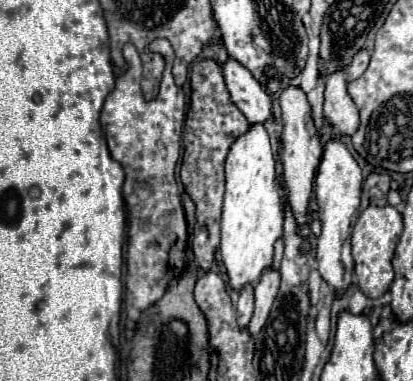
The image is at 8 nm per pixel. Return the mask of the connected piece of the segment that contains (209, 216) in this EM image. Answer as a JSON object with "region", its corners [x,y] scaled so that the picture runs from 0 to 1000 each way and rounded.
{"region":[[[496,155],[467,171],[462,181],[462,276],[453,297],[453,323],[443,344],[443,428],[438,428],[438,480],[448,486],[448,501],[462,512],[462,522],[477,538],[477,585],[467,606],[467,659],[472,659],[472,690],[506,711],[506,701],[521,685],[521,659],[530,648],[530,606],[535,606],[535,538],[540,538],[540,507],[545,507],[545,417],[559,391],[559,381],[574,370],[574,360],[593,354],[603,344],[603,318],[574,276],[559,265],[559,249],[550,239],[545,207],[540,207],[540,176],[535,165],[516,155]]]}

